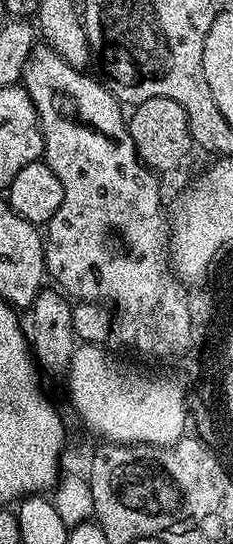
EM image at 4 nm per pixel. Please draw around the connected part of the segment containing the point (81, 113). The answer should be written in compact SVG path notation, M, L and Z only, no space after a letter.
M41 42L33 47L31 54L25 63L23 73L23 87L31 98L31 102L37 111L37 117L41 123L41 133L43 134L43 162L55 170L55 178L59 178L59 183L63 186L63 202L59 210L49 219L47 231L44 233L45 242L45 271L48 279L66 297L73 302L100 302L115 309L115 315L121 321L121 332L126 340L134 342L134 349L144 355L146 352L177 352L177 348L185 348L185 340L189 340L189 312L185 312L186 285L178 280L171 267L171 256L169 253L169 241L171 232L167 225L167 216L161 213L161 188L157 185L158 177L150 169L141 163L137 156L135 146L131 142L131 134L127 127L127 116L122 105L108 87L100 79L88 76L88 71L73 68L61 57L54 48Z

